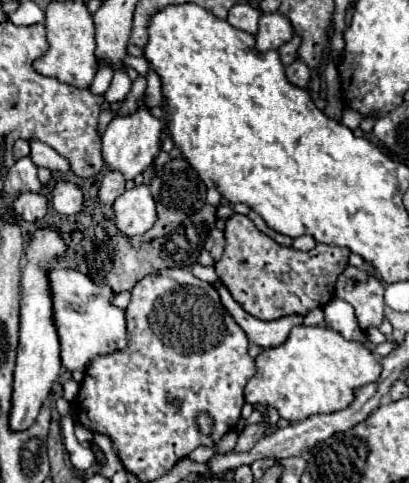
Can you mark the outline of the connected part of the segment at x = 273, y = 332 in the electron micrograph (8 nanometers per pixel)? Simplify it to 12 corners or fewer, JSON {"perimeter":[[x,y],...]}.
{"perimeter":[[218,287],[220,301],[250,343],[270,349],[288,339],[300,315],[260,321]]}

